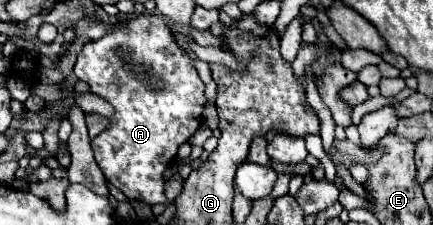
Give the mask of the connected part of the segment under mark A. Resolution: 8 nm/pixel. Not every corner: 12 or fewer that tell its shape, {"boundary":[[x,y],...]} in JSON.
{"boundary":[[164,17],[86,43],[74,73],[116,109],[106,181],[168,205],[204,83]]}

